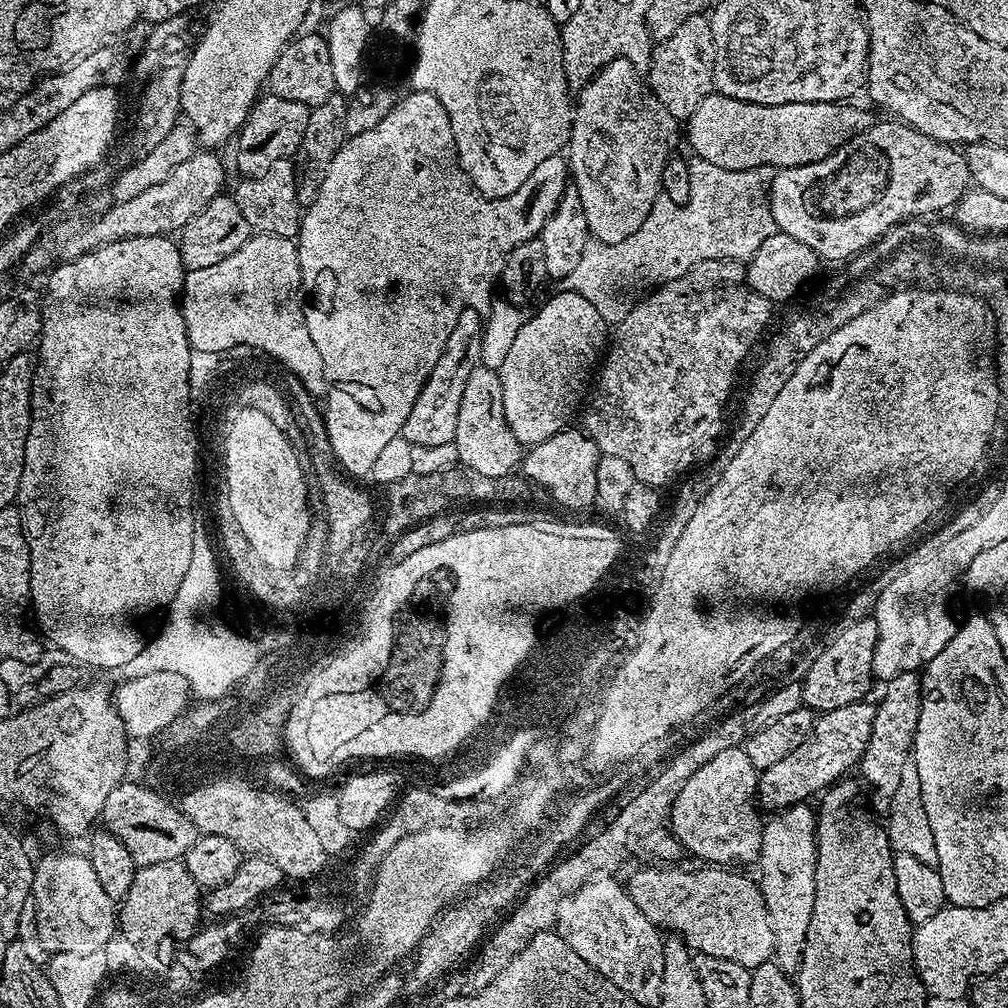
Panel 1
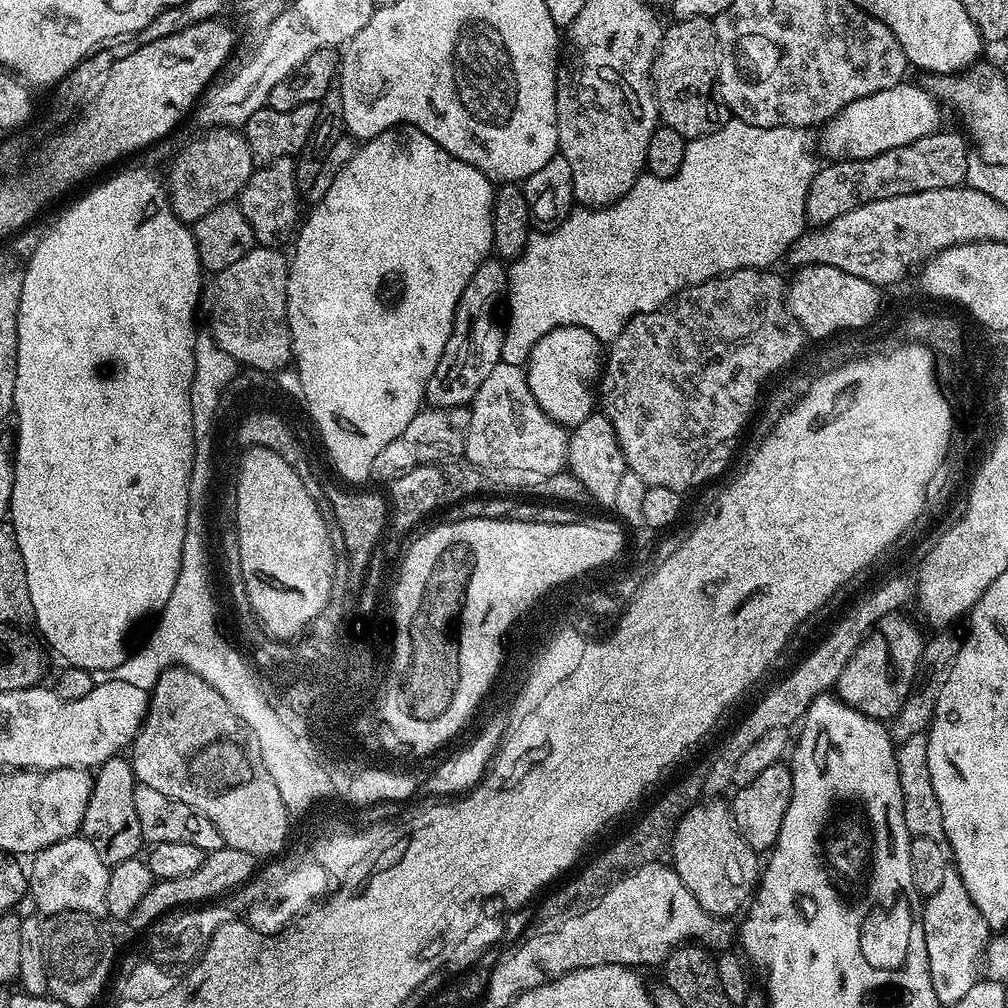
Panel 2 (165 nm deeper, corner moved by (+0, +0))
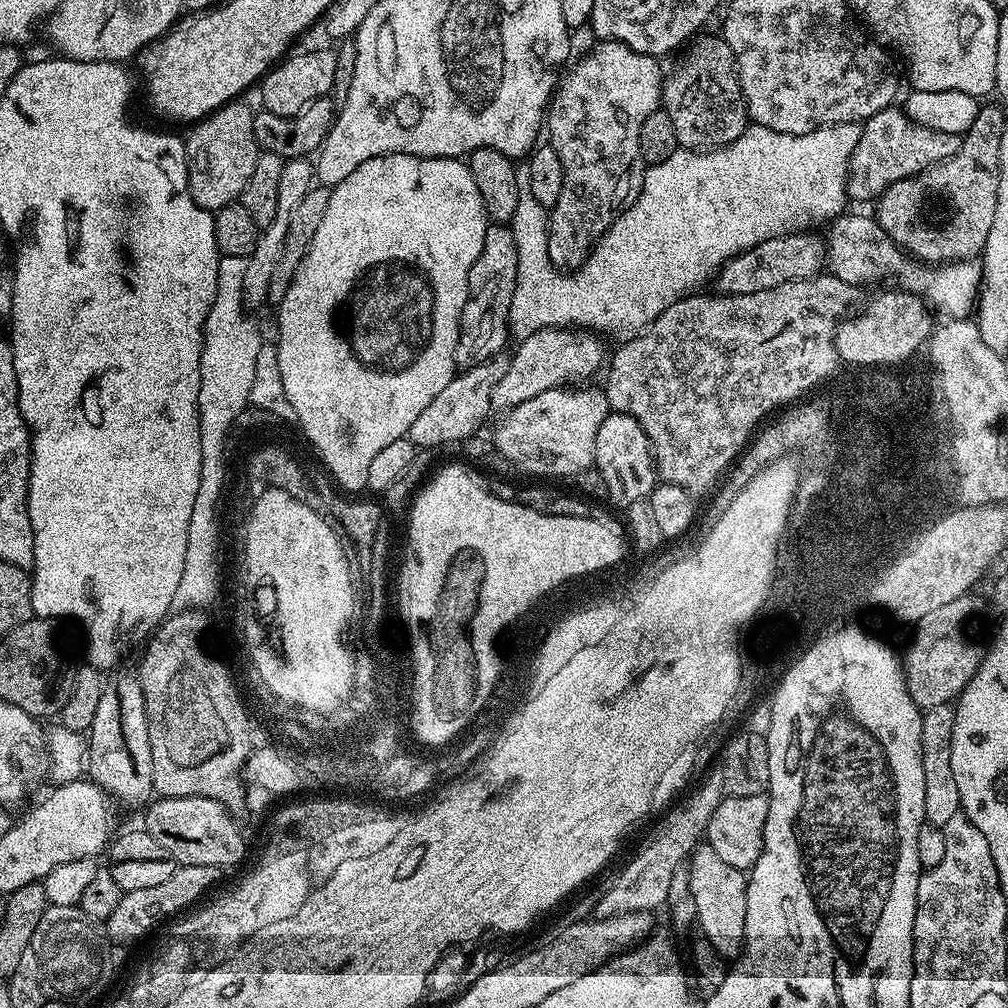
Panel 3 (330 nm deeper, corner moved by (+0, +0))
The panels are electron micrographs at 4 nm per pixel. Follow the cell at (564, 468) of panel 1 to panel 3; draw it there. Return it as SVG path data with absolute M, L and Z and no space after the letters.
M609 411L608 416L598 426L598 438L594 438L595 471L602 474L608 487L608 496L616 504L627 506L639 500L647 500L656 489L656 459L652 457L652 447L638 422L625 412Z

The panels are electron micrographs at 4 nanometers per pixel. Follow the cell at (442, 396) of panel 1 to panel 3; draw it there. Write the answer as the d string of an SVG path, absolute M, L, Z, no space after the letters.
M489 223L486 242L482 242L482 254L478 254L478 262L470 266L468 297L462 310L456 347L457 369L473 368L505 351L504 342L510 334L508 330L510 302L514 298L517 278L518 246L514 246L511 227L508 224Z

